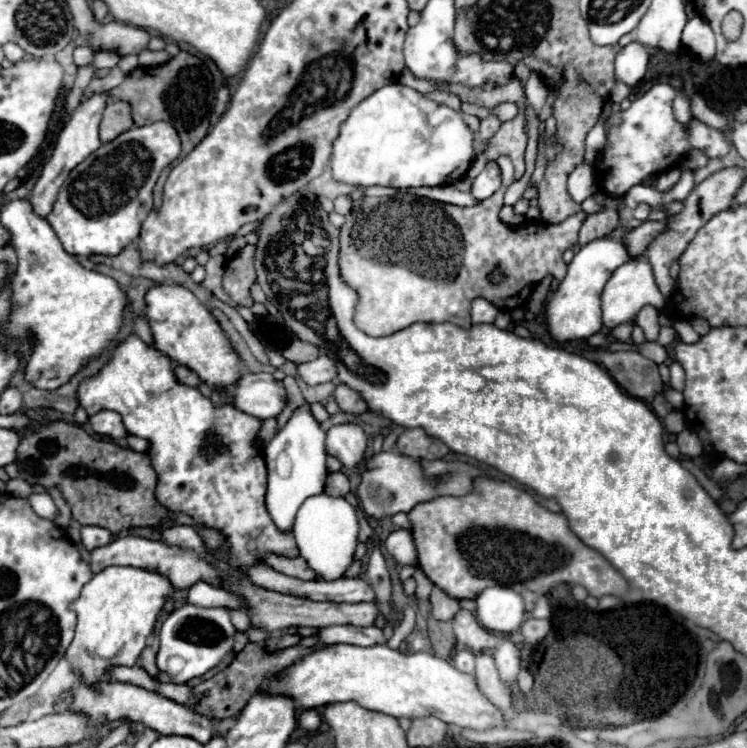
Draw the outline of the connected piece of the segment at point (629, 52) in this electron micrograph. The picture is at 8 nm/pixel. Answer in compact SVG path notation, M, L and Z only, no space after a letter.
M630 42L616 56L616 80L626 86L636 86L644 78L646 68L648 50L638 42Z

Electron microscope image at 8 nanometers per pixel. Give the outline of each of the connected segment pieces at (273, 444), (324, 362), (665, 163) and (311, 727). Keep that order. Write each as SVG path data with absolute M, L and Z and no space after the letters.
M306 404L292 414L288 424L264 448L266 468L268 468L266 508L274 524L282 532L294 530L296 512L306 498L324 492L324 484L328 478L324 440L326 440L326 434L320 428L320 424L314 420L314 416L310 414L310 406Z
M318 356L316 360L312 362L304 362L304 364L298 364L298 376L314 386L314 384L324 384L324 382L332 382L336 378L336 368L334 368L334 362L332 358L328 356Z
M654 84L648 92L632 102L628 110L616 112L606 120L606 146L602 150L602 162L598 166L600 186L608 196L622 198L632 186L640 184L656 172L664 172L680 162L680 158L690 150L698 148L708 158L726 156L730 150L730 140L722 132L708 128L700 120L692 120L688 126L682 126L672 116L672 100L676 90L670 84Z
M304 710L298 722L300 722L300 726L302 726L304 730L314 732L314 730L318 730L318 726L320 726L320 714L318 714L316 710Z

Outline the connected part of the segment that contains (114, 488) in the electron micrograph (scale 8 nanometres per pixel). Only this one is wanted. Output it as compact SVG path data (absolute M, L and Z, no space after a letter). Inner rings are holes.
M50 422L48 426L40 426L28 434L24 434L20 446L18 446L18 458L16 458L20 478L24 478L30 484L40 484L44 488L58 486L62 490L64 500L68 502L72 510L72 518L78 524L92 524L102 526L110 530L112 534L120 534L122 530L130 528L162 528L170 520L170 510L166 510L156 500L156 484L158 474L152 468L150 456L142 452L134 452L130 448L122 448L112 440L98 440L92 438L86 430L82 430L78 424L70 422ZM78 492L84 492L90 496L90 502L82 502L78 498Z

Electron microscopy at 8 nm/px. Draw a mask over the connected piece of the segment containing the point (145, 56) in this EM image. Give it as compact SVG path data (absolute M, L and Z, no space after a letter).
M144 50L144 52L138 54L138 60L140 60L140 66L160 66L160 64L170 60L170 54L164 52L164 50L160 50L160 52Z

